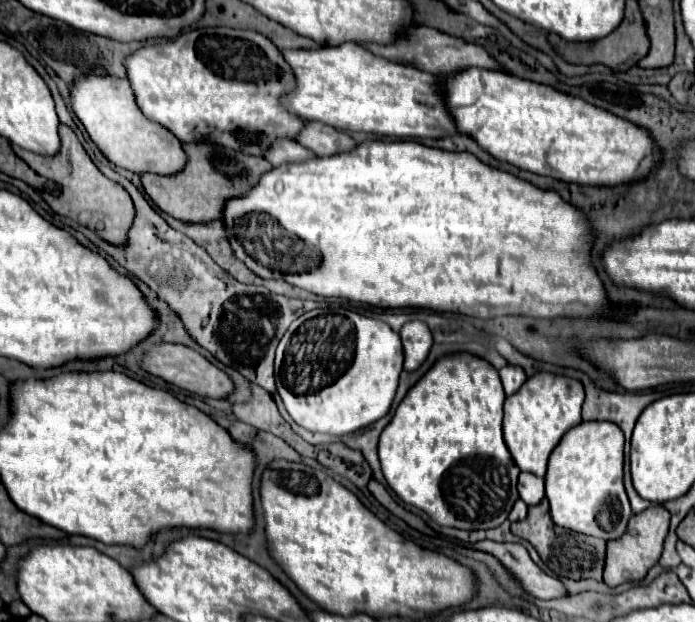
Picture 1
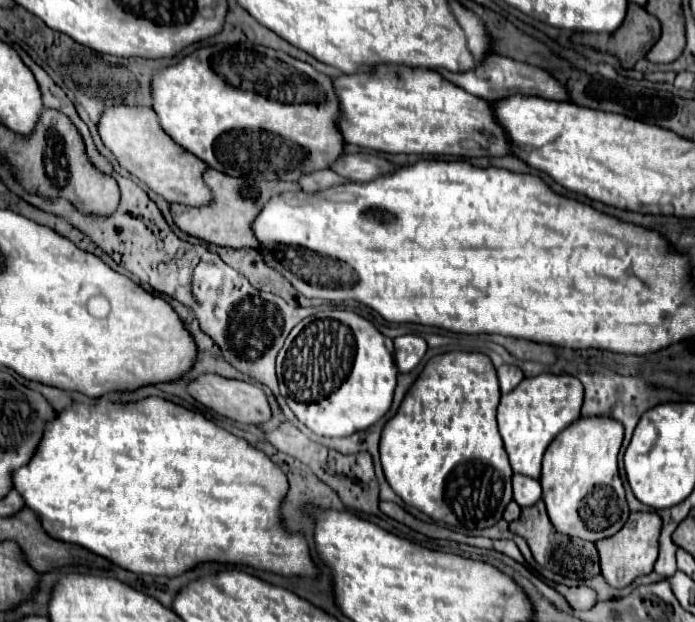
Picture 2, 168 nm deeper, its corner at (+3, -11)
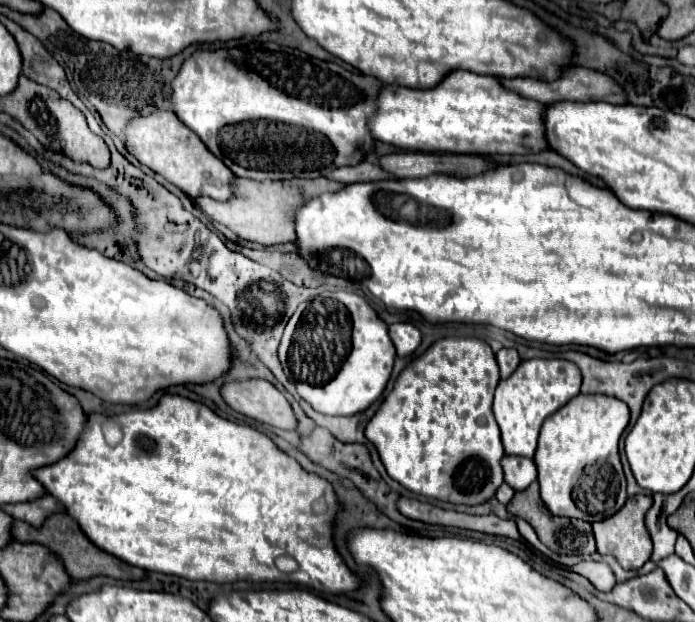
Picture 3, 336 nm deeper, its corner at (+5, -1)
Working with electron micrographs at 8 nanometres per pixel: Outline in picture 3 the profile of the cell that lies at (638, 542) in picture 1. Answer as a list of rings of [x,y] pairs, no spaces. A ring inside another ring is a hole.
[[[634,495],[634,497],[628,497],[626,505],[618,513],[608,517],[608,521],[594,523],[592,529],[594,529],[598,553],[614,555],[616,561],[626,571],[638,571],[652,555],[652,539],[650,539],[648,529],[644,525],[644,517],[646,517],[650,507],[652,507],[652,497],[650,495]]]

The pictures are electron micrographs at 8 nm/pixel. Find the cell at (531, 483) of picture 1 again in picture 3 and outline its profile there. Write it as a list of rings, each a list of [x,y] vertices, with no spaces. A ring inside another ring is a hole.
[[[504,455],[502,459],[504,467],[504,481],[514,489],[514,491],[524,491],[530,487],[532,481],[536,481],[536,465],[532,459],[526,457],[512,457]]]

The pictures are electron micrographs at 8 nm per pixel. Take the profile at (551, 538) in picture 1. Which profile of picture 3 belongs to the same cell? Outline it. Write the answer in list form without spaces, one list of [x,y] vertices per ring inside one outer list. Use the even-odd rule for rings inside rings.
[[[534,481],[526,491],[518,491],[514,495],[514,499],[508,503],[508,511],[516,517],[522,517],[524,521],[528,521],[538,539],[554,553],[558,555],[592,555],[596,551],[596,545],[594,545],[594,537],[592,537],[592,527],[590,523],[586,521],[572,521],[572,519],[566,519],[566,517],[554,517],[546,505],[542,503],[540,499],[540,489],[538,489],[538,483]]]

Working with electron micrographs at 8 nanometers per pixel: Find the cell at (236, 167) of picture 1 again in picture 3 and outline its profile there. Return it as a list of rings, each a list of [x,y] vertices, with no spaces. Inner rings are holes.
[[[318,177],[316,181],[310,179],[292,179],[292,181],[252,181],[252,179],[234,179],[232,183],[232,197],[224,203],[208,199],[208,197],[198,197],[194,199],[194,205],[206,213],[212,221],[226,225],[230,231],[234,231],[240,239],[246,241],[256,241],[262,245],[276,245],[276,243],[286,243],[294,241],[294,221],[292,213],[296,207],[300,207],[304,201],[326,193],[326,191],[336,191],[344,187],[342,183],[328,181],[324,177]]]

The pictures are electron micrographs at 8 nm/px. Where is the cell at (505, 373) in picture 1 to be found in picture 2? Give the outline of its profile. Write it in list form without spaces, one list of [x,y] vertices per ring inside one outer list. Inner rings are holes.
[[[502,365],[498,369],[498,381],[500,381],[502,393],[512,391],[522,379],[524,379],[524,375],[522,375],[520,367],[516,367],[516,365]]]

